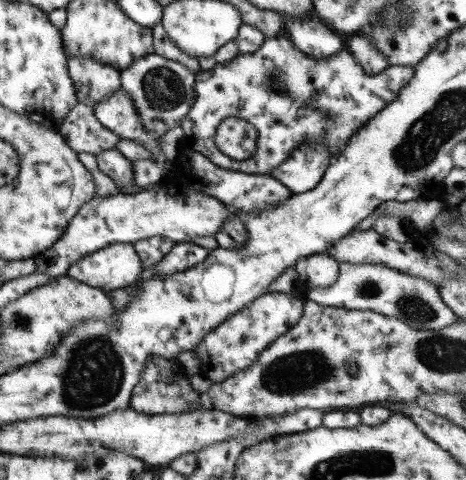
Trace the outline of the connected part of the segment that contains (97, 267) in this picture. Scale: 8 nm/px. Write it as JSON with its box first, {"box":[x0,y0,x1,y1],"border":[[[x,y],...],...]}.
{"box":[66,243,143,293],"border":[[[111,243],[81,256],[66,275],[108,293],[139,281],[143,268],[132,244]]]}

